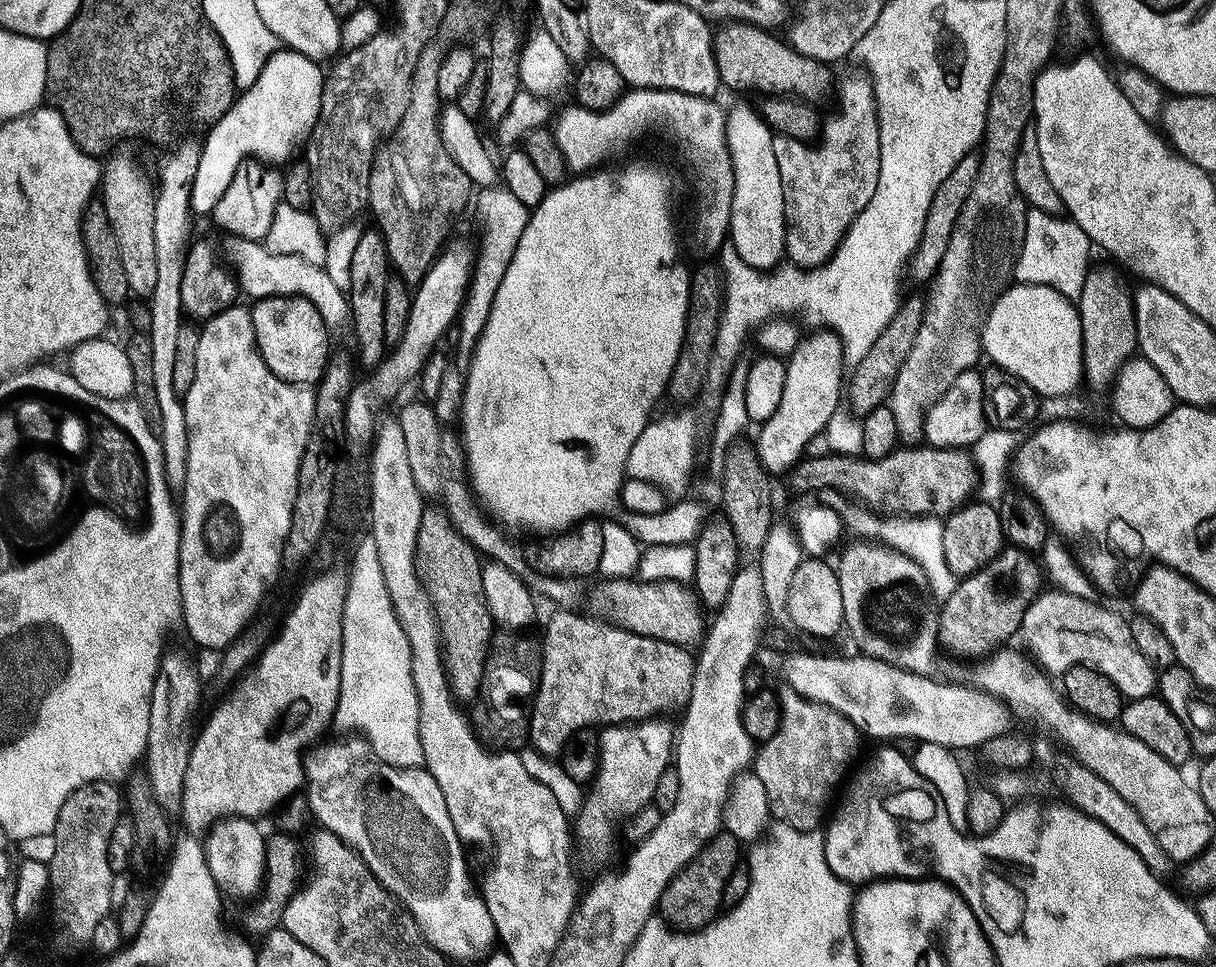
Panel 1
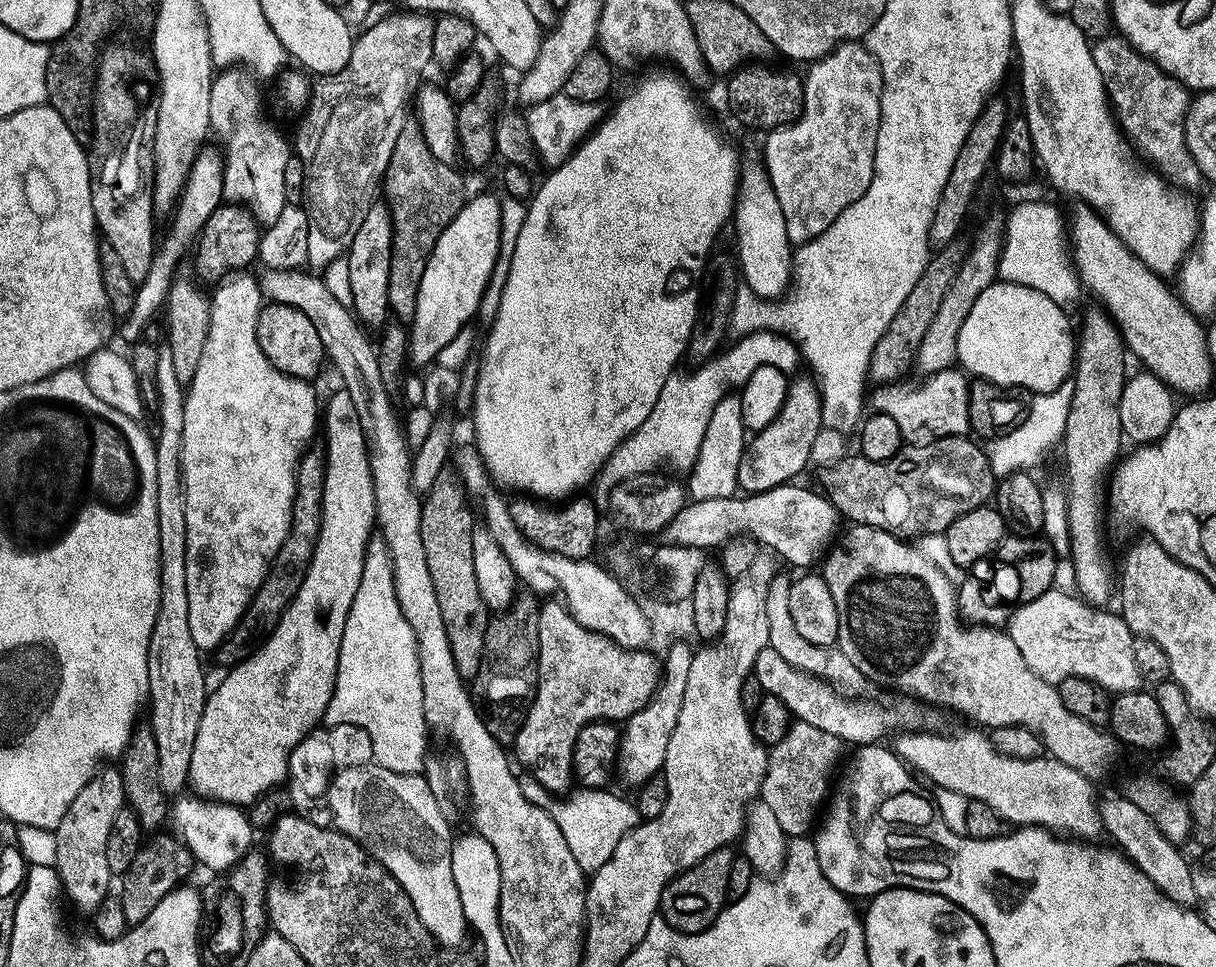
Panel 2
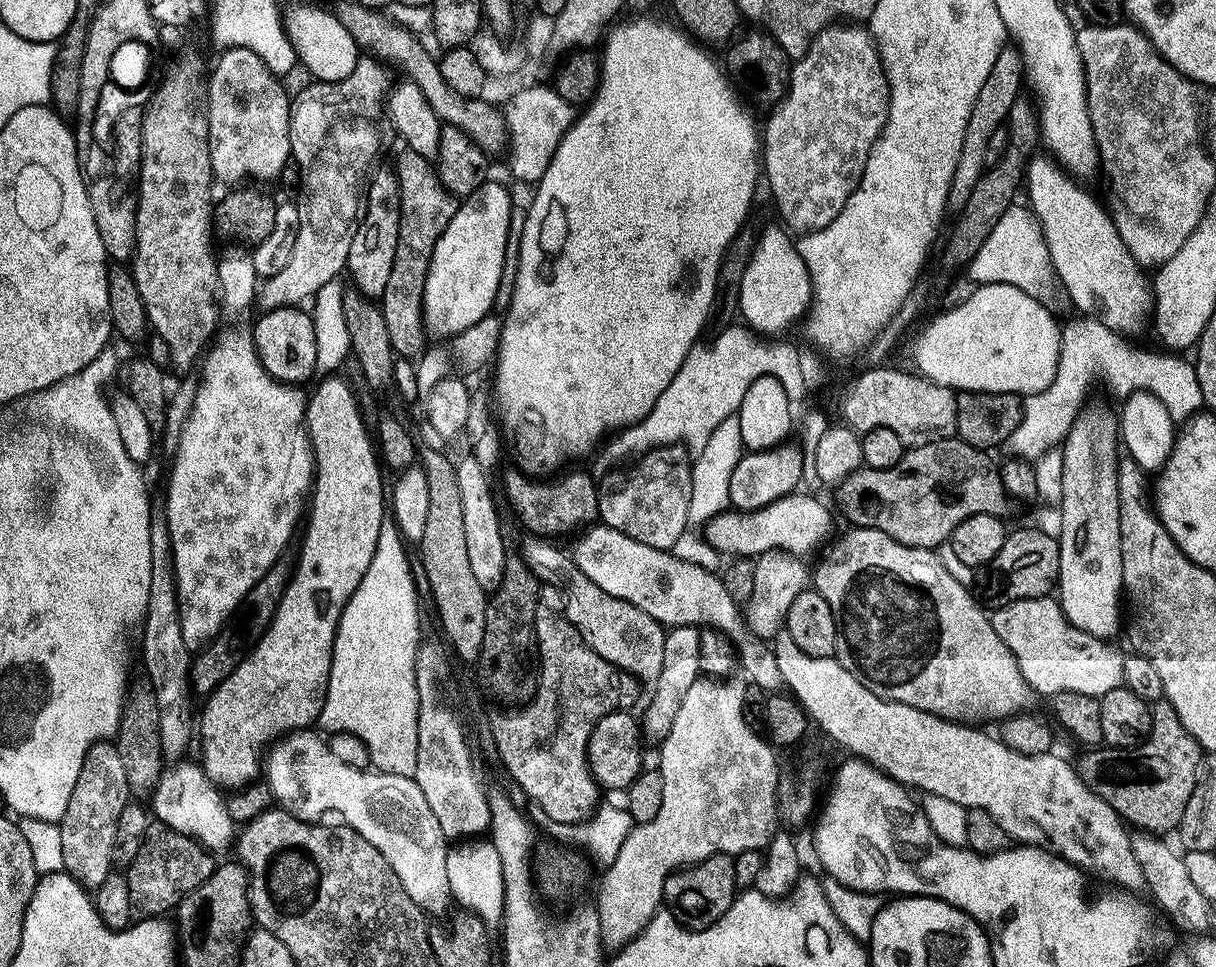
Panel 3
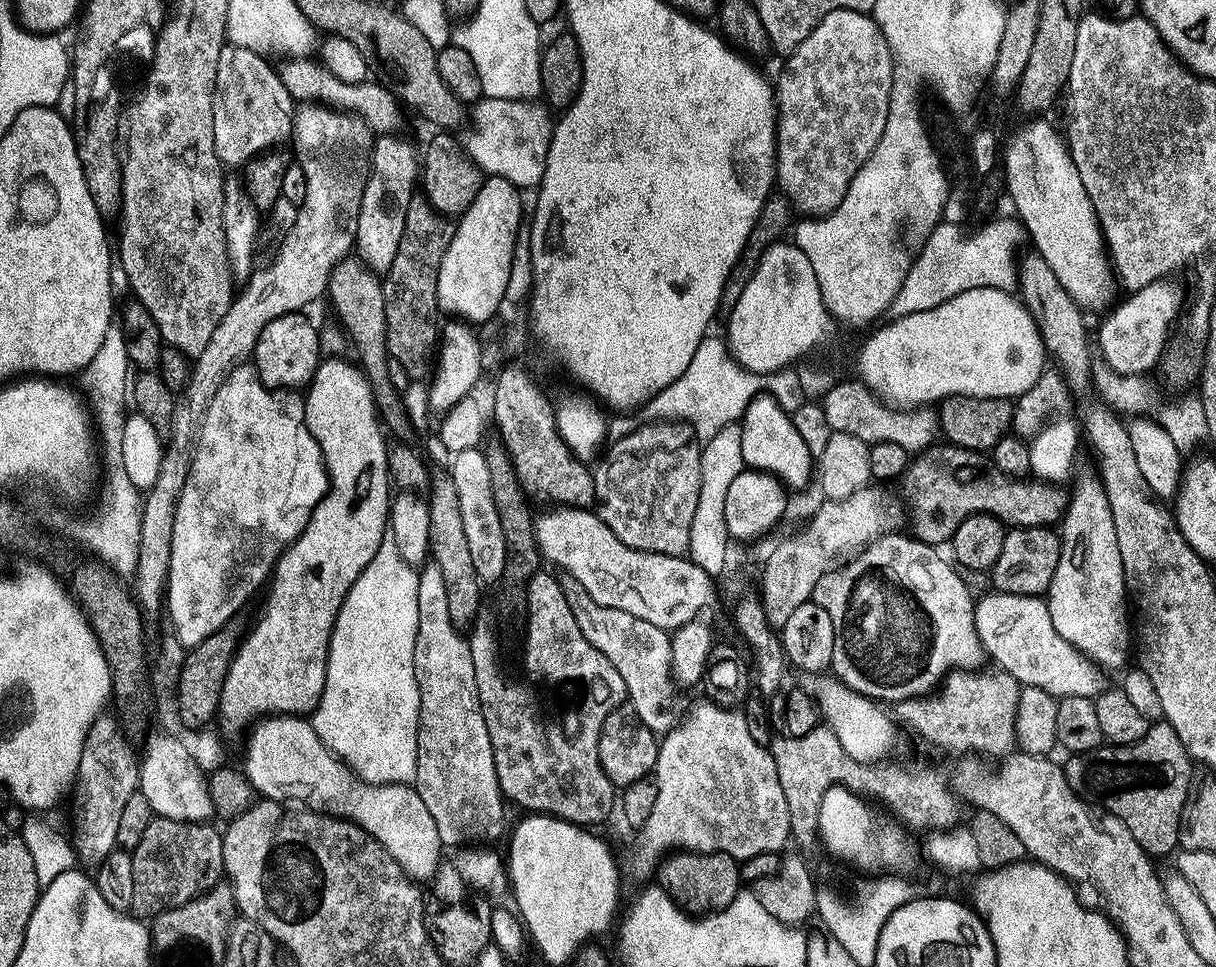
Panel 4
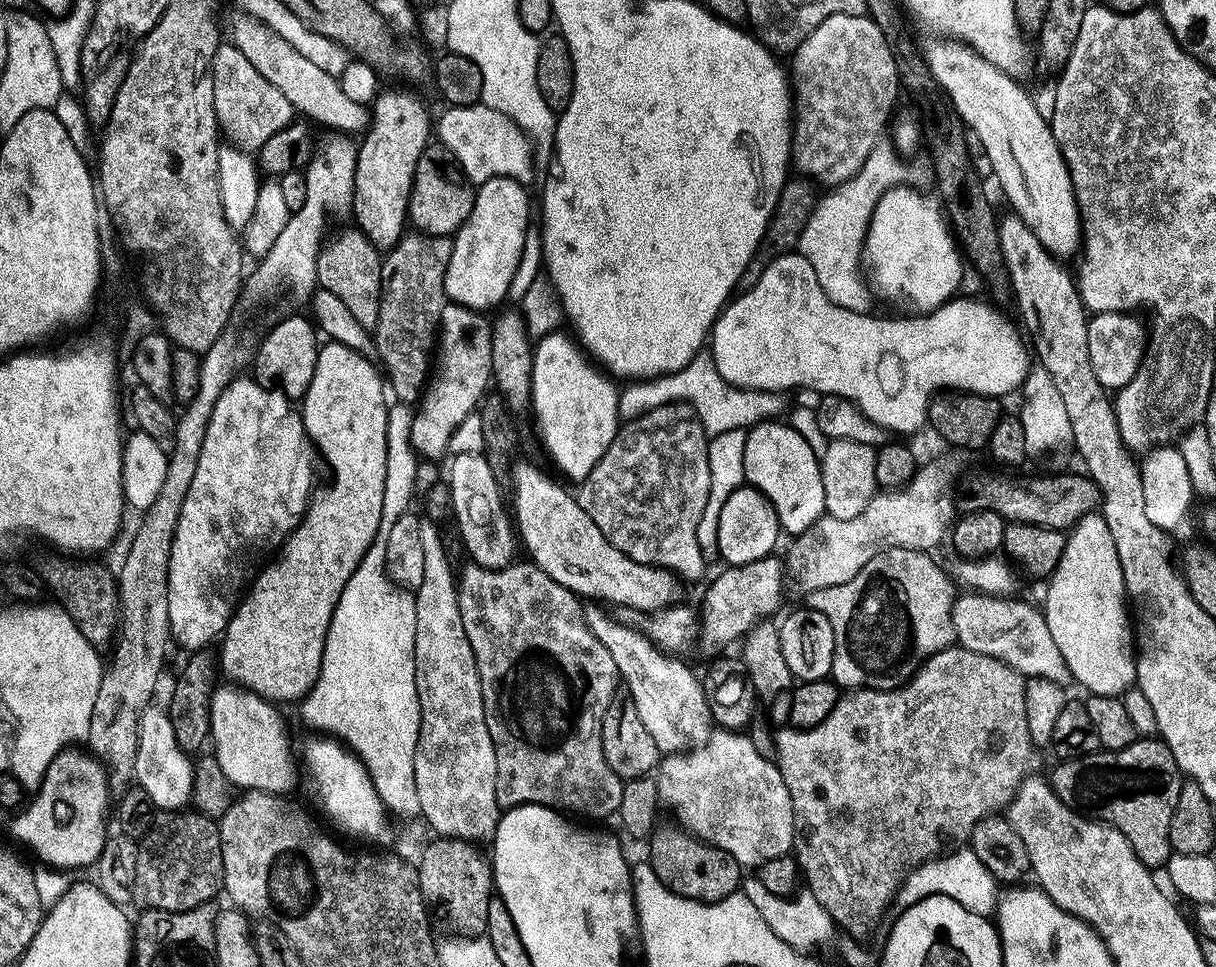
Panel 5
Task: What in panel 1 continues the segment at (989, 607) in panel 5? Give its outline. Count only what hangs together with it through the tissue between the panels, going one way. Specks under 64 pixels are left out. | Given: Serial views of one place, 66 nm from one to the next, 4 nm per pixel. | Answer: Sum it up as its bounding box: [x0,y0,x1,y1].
[1019,590,1158,700]

